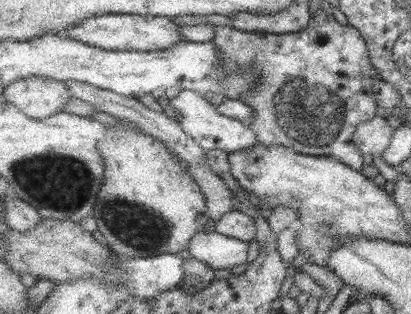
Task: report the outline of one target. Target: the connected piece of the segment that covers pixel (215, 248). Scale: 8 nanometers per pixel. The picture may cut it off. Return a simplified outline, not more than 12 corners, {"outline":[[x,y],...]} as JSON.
{"outline":[[216,230],[194,236],[188,252],[213,269],[246,265],[250,244]]}

